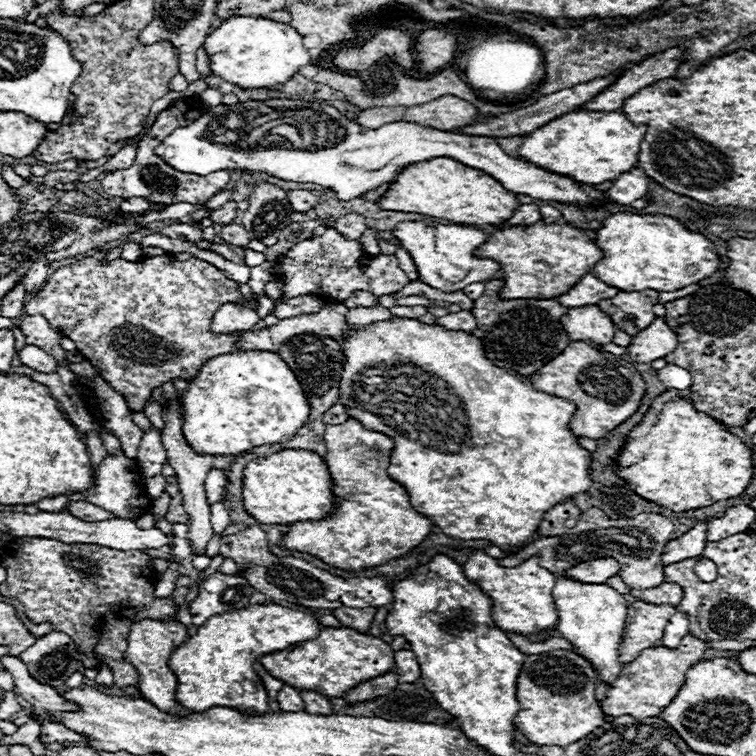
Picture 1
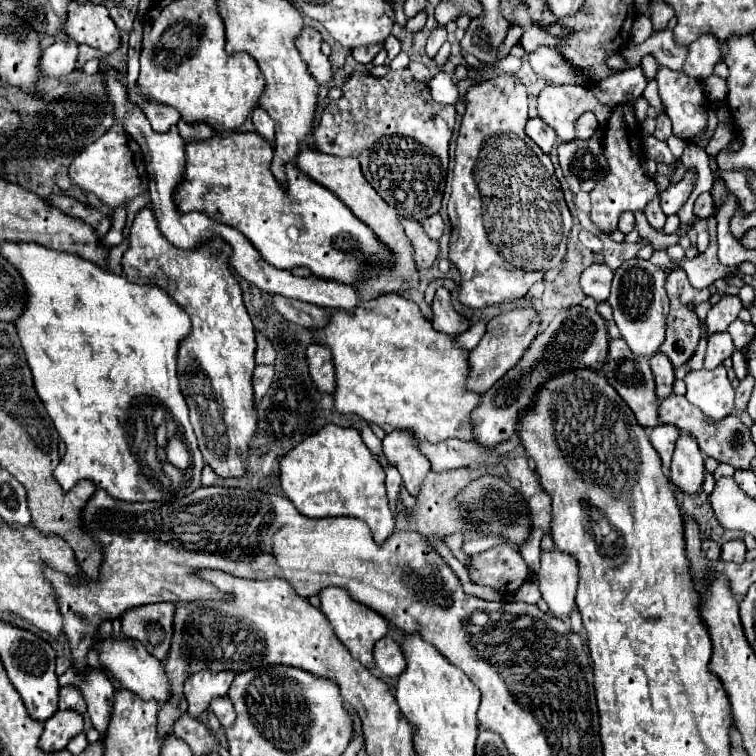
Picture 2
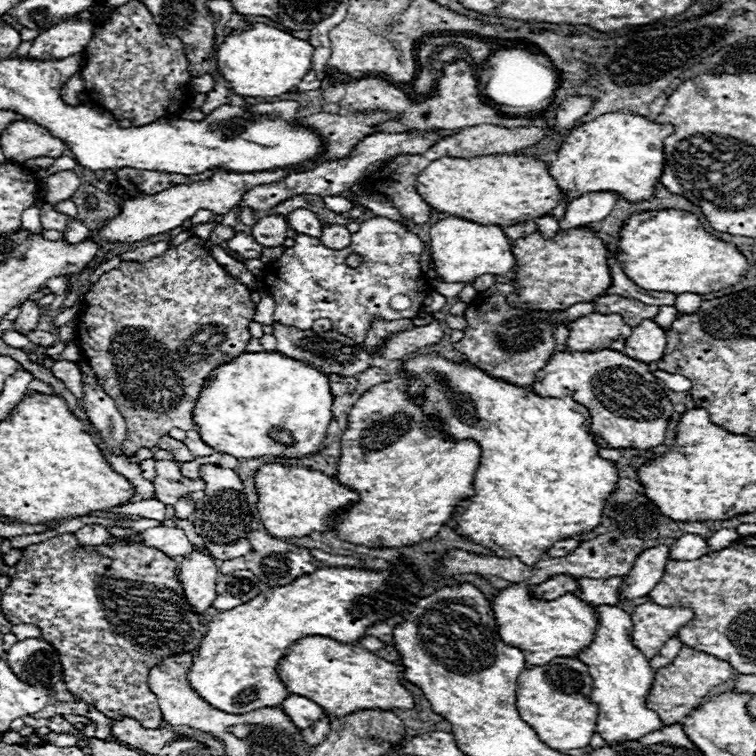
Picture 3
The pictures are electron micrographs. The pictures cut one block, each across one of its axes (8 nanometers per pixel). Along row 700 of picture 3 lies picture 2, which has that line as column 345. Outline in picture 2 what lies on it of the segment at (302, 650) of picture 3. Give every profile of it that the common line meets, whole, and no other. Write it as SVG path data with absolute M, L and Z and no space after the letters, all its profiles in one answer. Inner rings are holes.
M386 294L386 296L380 296L376 300L370 300L370 302L360 302L356 306L356 312L354 314L346 314L342 310L334 310L332 316L330 316L330 322L326 328L322 330L312 330L312 336L316 342L324 344L330 348L332 356L334 356L334 366L336 366L336 400L334 400L334 406L338 412L342 414L358 414L360 418L364 418L366 422L372 422L372 424L378 424L378 426L392 426L392 428L408 428L416 434L418 440L428 440L428 442L440 442L440 440L448 440L448 438L460 438L460 440L472 440L474 438L474 428L472 428L472 422L470 422L470 414L472 410L480 404L480 394L478 392L472 392L466 388L466 378L468 378L468 372L470 372L470 366L468 366L468 350L462 348L456 338L450 338L448 334L440 334L432 328L432 322L420 312L418 304L414 304L412 300L406 300L404 296L400 294Z

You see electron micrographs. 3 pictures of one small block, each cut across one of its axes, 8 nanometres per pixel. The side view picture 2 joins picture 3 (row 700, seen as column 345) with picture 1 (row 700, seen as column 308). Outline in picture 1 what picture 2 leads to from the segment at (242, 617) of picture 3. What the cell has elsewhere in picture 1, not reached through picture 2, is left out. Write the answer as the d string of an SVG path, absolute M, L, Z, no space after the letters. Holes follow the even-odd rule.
M254 604L236 612L226 612L226 614L216 614L212 618L208 618L208 622L204 622L198 628L198 634L194 634L188 642L184 642L180 648L176 648L176 652L172 652L170 660L168 660L168 668L176 674L178 686L176 686L176 700L194 712L202 712L214 706L228 706L228 708L236 708L236 710L254 710L258 714L268 712L270 704L268 704L268 690L262 682L262 678L258 676L258 672L254 670L254 662L262 656L262 654L272 654L278 650L284 650L292 644L298 642L306 642L312 640L320 634L320 622L316 618L314 612L306 610L304 606L280 606L280 604Z

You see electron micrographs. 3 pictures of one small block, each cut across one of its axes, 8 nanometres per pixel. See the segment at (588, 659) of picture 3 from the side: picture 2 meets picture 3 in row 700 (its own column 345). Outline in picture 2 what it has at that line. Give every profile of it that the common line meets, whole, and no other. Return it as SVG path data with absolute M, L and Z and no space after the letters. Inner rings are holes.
M324 588L318 596L320 596L320 602L322 602L320 610L328 616L328 620L330 620L330 624L332 624L336 636L340 638L340 642L348 648L348 652L350 652L360 664L364 664L366 668L372 670L372 664L374 664L374 656L372 656L374 644L376 644L380 638L386 636L386 632L388 632L388 620L382 618L378 612L370 610L368 606L352 600L352 598L348 596L348 592L344 592L344 588Z

